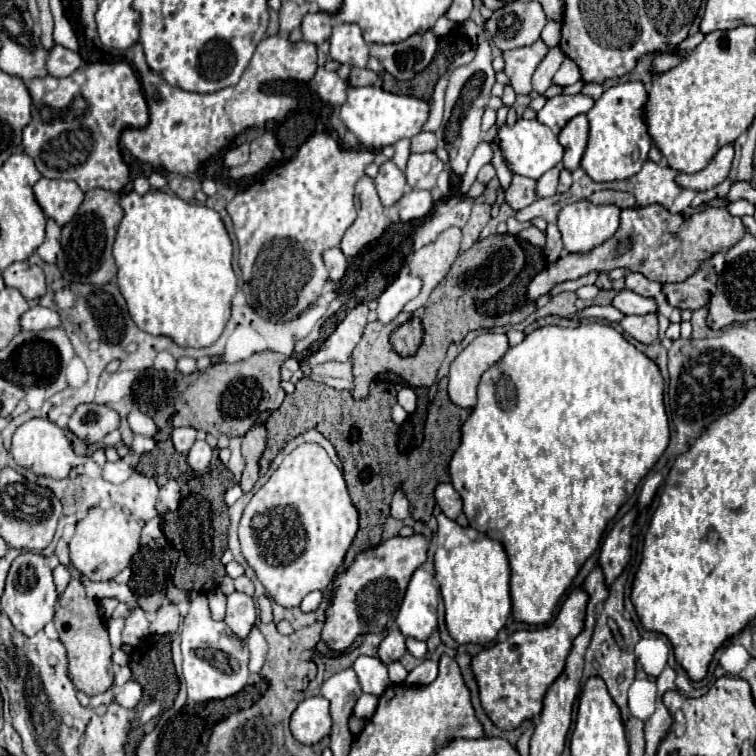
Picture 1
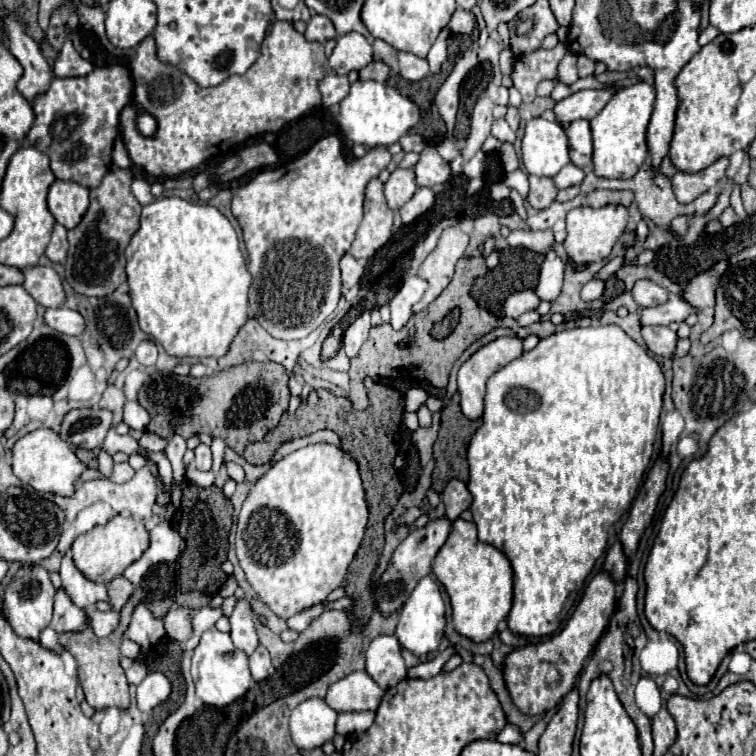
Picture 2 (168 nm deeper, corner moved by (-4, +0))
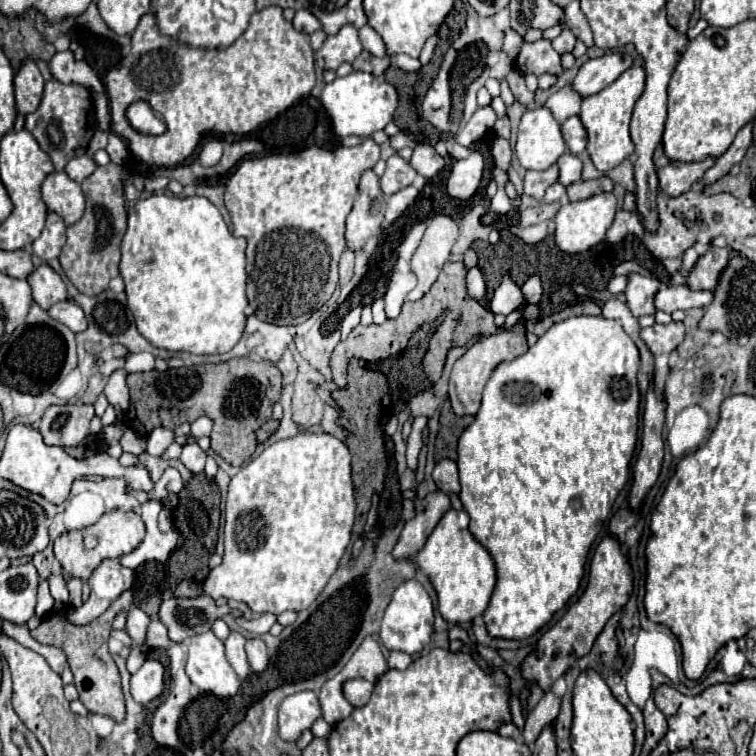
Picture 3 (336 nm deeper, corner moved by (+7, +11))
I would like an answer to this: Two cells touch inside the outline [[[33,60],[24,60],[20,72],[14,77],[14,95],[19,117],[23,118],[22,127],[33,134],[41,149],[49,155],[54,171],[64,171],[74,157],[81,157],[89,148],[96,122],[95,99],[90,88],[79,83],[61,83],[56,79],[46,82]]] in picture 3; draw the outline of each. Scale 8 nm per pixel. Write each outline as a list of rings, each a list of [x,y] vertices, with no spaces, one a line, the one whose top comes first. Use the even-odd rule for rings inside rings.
[[[24,60],[14,77],[14,95],[19,117],[34,113],[41,104],[46,81],[33,60]]]
[[[53,78],[44,85],[44,93],[38,109],[22,119],[25,121],[22,127],[33,134],[41,149],[49,155],[54,171],[64,171],[70,160],[85,154],[94,132],[98,129],[95,99],[90,92],[90,88],[79,83],[66,84]]]

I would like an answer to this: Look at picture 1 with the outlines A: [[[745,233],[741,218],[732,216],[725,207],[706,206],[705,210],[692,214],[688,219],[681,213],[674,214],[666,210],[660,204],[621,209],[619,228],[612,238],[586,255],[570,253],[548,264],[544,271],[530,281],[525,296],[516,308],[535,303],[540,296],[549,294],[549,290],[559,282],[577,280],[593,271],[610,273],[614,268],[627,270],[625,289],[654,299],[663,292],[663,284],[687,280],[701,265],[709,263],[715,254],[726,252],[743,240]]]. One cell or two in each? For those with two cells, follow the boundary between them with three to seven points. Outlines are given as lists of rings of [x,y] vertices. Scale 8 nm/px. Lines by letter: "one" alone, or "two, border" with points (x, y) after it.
A: two, border (627, 271), (637, 271), (649, 279), (658, 281), (662, 285)

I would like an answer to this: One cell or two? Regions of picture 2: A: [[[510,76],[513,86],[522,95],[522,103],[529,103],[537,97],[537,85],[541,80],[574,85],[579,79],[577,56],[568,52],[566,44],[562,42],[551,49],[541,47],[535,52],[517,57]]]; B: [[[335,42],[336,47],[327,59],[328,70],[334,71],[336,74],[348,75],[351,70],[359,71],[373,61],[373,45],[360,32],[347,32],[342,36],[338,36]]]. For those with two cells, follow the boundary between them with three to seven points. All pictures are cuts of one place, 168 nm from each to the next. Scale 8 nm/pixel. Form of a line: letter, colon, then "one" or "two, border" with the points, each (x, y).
A: two, border (567, 51), (558, 62), (556, 79)
B: one

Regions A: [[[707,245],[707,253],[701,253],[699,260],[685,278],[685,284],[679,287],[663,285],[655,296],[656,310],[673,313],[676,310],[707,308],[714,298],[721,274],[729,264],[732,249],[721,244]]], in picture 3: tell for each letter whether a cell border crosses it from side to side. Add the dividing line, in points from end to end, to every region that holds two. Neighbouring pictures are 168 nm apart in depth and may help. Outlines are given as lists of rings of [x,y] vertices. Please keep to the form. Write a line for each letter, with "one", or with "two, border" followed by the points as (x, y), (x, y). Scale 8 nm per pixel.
A: two, border (685, 284), (694, 289), (709, 289), (713, 291)

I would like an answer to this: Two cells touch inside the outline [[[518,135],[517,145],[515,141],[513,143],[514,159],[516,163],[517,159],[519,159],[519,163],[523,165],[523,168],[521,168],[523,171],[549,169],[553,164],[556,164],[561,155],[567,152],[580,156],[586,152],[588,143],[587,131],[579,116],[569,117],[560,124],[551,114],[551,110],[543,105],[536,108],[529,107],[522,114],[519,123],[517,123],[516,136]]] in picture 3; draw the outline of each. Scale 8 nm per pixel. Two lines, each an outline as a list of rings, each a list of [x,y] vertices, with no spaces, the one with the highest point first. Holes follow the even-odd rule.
[[[543,105],[528,108],[517,123],[517,145],[514,141],[515,161],[523,165],[523,171],[549,169],[568,152],[561,131],[551,110]]]
[[[579,116],[569,117],[561,124],[561,131],[568,152],[580,156],[586,152],[588,135]]]

